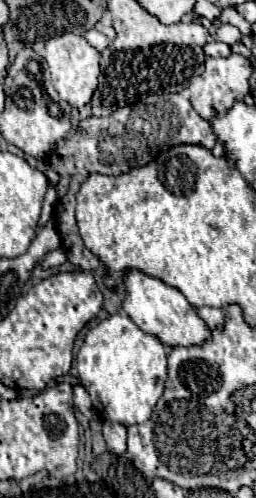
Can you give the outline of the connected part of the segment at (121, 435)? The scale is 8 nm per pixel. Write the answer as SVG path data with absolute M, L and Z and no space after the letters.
M105 422L103 424L103 436L105 436L105 442L107 442L111 452L115 452L117 456L125 454L127 450L127 428L125 426L113 424L113 422Z

